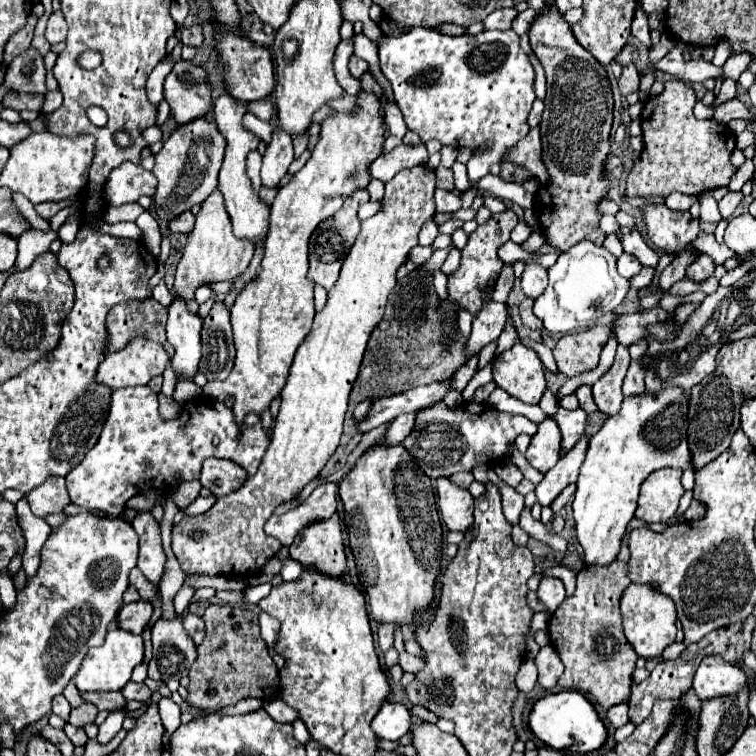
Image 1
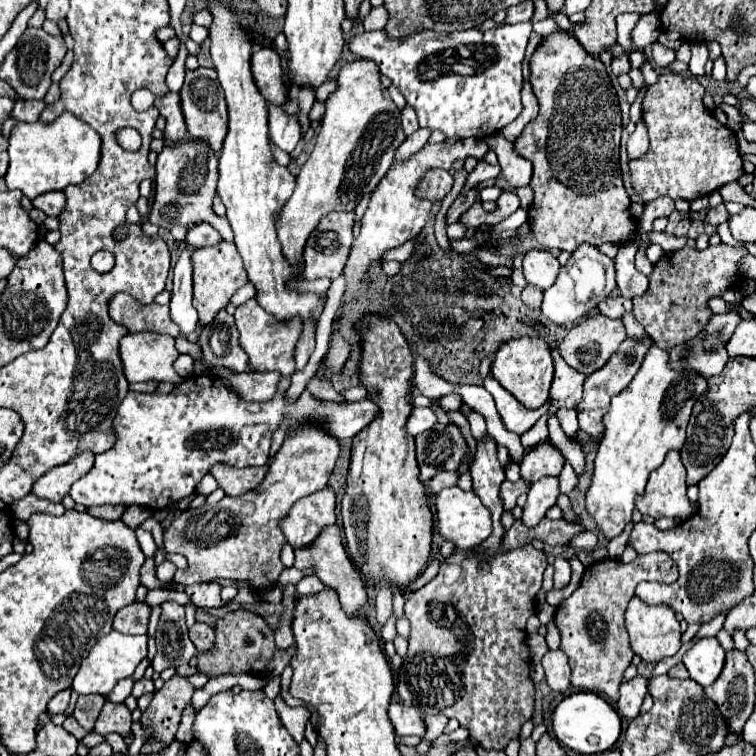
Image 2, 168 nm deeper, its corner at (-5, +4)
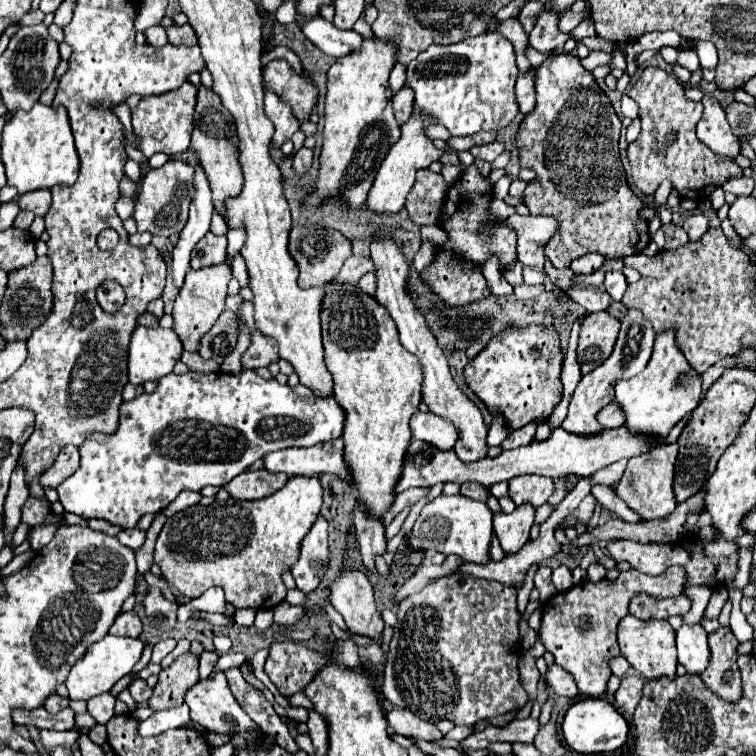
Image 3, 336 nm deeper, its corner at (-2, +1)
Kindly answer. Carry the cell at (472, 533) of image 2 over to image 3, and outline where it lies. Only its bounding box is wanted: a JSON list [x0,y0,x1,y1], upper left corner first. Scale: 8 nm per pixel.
[411,496,493,564]

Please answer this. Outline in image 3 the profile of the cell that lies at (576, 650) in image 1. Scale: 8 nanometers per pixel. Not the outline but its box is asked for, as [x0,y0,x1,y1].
[539,566,683,698]

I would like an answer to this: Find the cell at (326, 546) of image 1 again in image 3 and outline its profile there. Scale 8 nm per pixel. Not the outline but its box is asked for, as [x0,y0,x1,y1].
[329,568,383,640]

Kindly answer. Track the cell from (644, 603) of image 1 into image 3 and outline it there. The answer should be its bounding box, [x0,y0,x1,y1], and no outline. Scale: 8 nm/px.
[617,614,677,680]

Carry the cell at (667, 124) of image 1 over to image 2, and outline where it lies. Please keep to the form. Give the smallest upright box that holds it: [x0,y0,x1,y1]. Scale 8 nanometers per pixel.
[630,71,744,203]

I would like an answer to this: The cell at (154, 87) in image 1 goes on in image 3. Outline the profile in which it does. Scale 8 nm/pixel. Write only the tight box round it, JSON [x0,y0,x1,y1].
[145,26,169,48]

